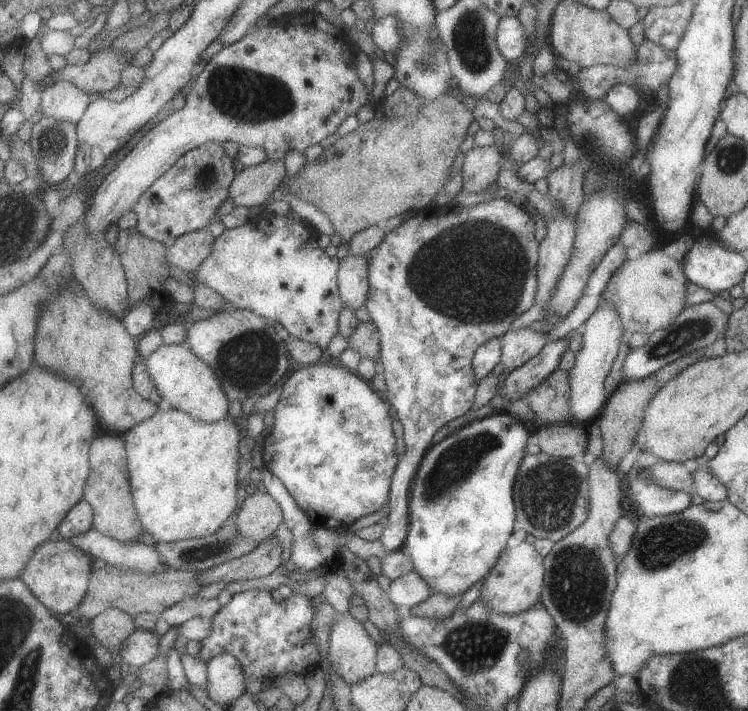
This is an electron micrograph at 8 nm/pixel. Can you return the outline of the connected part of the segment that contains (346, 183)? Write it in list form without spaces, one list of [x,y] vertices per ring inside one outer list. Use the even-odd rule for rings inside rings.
[[[400,85],[393,95],[386,97],[397,98],[397,104],[391,122],[383,122],[377,136],[373,118],[367,126],[340,136],[317,160],[307,160],[295,176],[285,176],[281,182],[286,200],[294,196],[315,206],[329,218],[340,242],[348,247],[366,228],[380,226],[405,212],[432,207],[432,199],[451,178],[451,168],[469,124],[477,119],[474,111],[447,94],[439,100],[427,100]],[[345,234],[353,236],[345,238]]]

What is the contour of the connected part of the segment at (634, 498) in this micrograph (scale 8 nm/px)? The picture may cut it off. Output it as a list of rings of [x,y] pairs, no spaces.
[[[642,467],[629,473],[628,483],[625,495],[641,517],[677,514],[691,505],[690,494],[653,484]]]

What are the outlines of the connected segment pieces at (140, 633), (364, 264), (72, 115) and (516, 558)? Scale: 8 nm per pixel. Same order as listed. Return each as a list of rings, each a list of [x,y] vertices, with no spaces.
[[[138,628],[137,632],[127,639],[121,656],[125,663],[140,668],[159,656],[160,642],[160,636],[155,631]]]
[[[369,258],[345,259],[338,272],[339,292],[345,308],[357,310],[365,306],[370,294]]]
[[[57,82],[41,94],[41,110],[44,116],[71,122],[77,126],[91,104],[91,96],[70,82]]]
[[[529,539],[520,542],[516,547],[506,548],[506,552],[501,554],[494,569],[486,576],[487,582],[483,586],[481,600],[489,608],[503,614],[527,612],[533,604],[540,602],[545,574],[542,557]]]

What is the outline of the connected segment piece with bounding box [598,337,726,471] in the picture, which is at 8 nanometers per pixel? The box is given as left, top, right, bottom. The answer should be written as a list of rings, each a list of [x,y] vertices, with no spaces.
[[[719,337],[713,342],[713,344],[711,344],[711,346],[685,354],[685,356],[681,356],[681,358],[662,366],[659,370],[656,370],[653,375],[627,382],[625,386],[619,384],[618,387],[608,396],[598,419],[602,440],[602,452],[599,458],[605,462],[605,466],[607,466],[609,470],[614,471],[618,468],[618,464],[621,462],[623,456],[635,447],[635,443],[638,441],[641,420],[643,420],[643,414],[645,414],[645,406],[649,404],[651,397],[656,392],[659,392],[659,389],[668,380],[671,380],[671,378],[677,376],[677,374],[679,374],[684,368],[687,368],[687,366],[698,360],[720,357],[725,353],[726,346],[724,344],[724,338]]]

